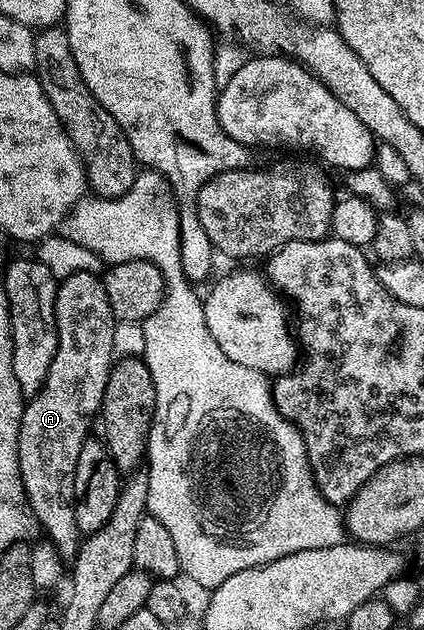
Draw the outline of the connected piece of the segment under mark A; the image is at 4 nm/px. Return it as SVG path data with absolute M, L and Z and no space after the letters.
M76 271L58 282L55 297L55 319L59 344L53 361L47 371L44 385L34 398L25 404L23 420L19 433L19 465L22 466L23 485L30 496L34 508L33 518L39 521L42 532L49 538L65 565L77 559L78 545L83 535L78 519L75 517L73 475L76 458L83 442L84 434L93 425L98 411L100 397L107 381L110 363L113 360L115 327L117 321L112 317L104 292L99 284L98 274Z

